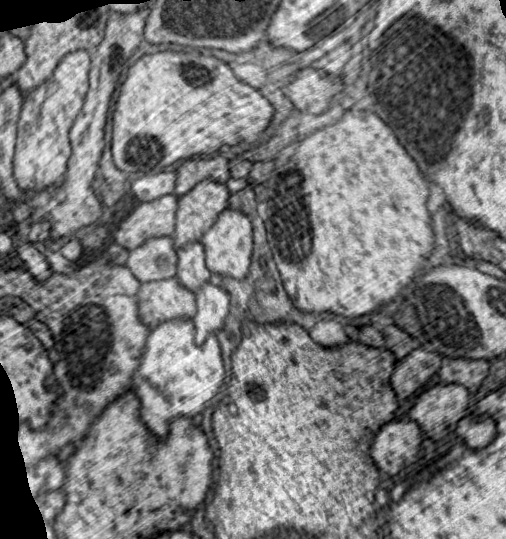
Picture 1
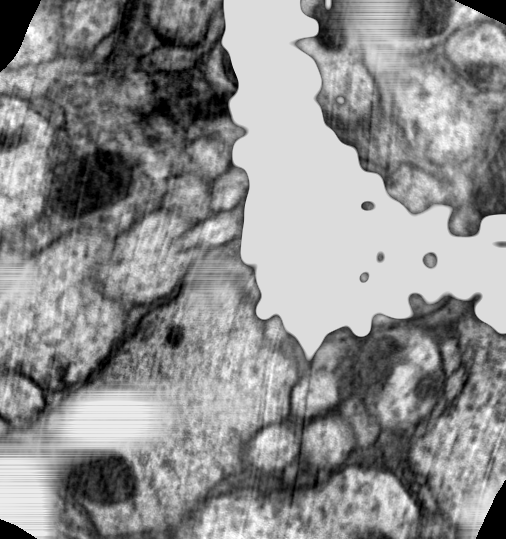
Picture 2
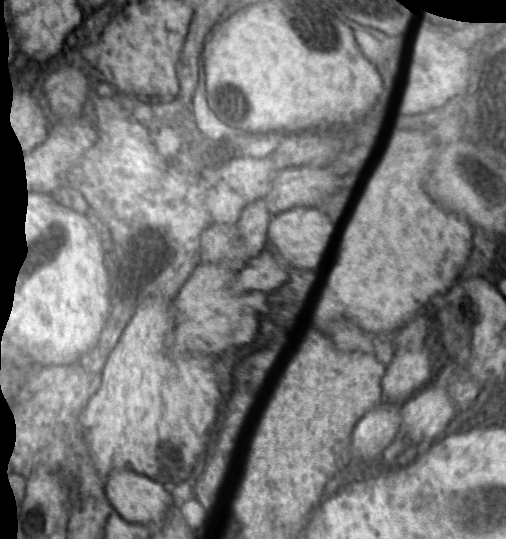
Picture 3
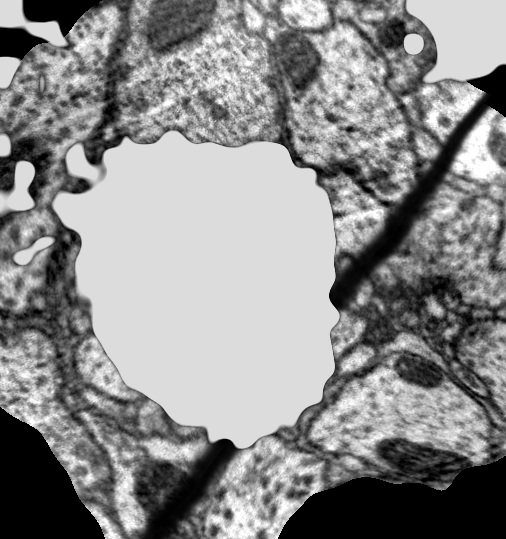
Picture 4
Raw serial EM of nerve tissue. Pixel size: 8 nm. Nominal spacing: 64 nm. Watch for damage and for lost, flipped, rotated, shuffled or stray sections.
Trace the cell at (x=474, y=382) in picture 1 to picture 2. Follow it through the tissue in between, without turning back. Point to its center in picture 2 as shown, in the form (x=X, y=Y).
(x=366, y=433)

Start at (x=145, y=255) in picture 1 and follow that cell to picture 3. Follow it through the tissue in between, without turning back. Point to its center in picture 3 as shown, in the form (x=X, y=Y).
(x=225, y=205)

